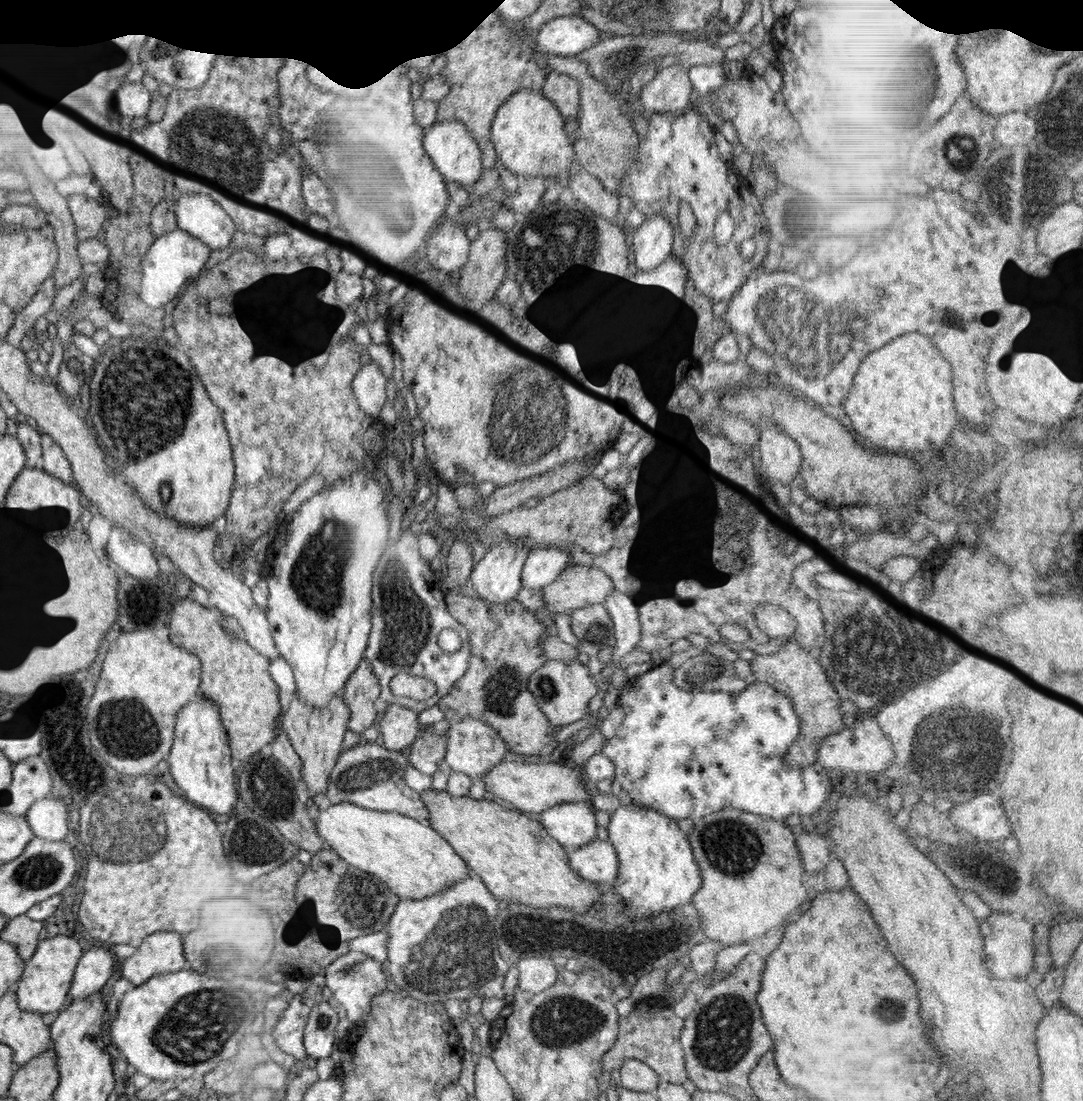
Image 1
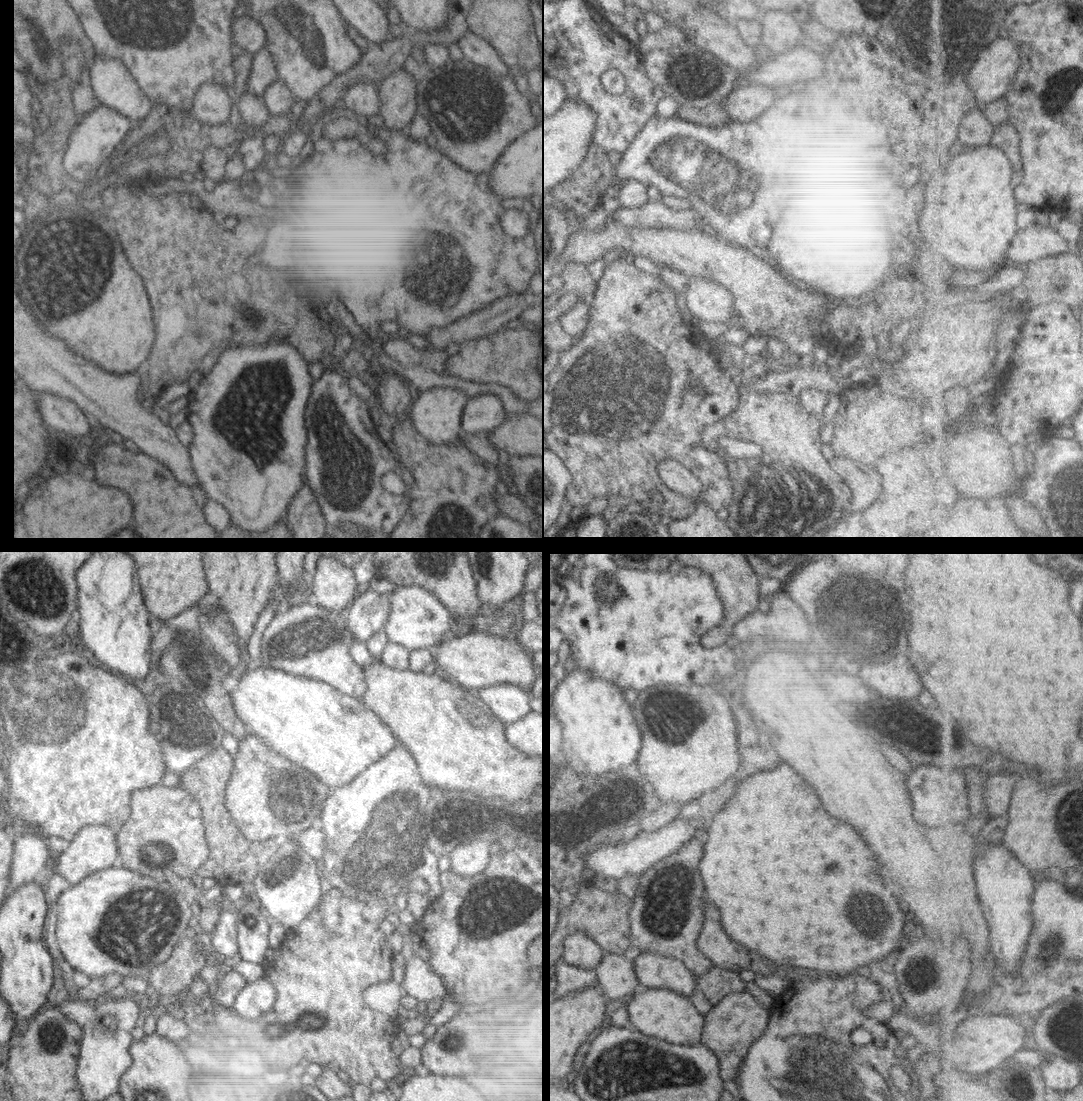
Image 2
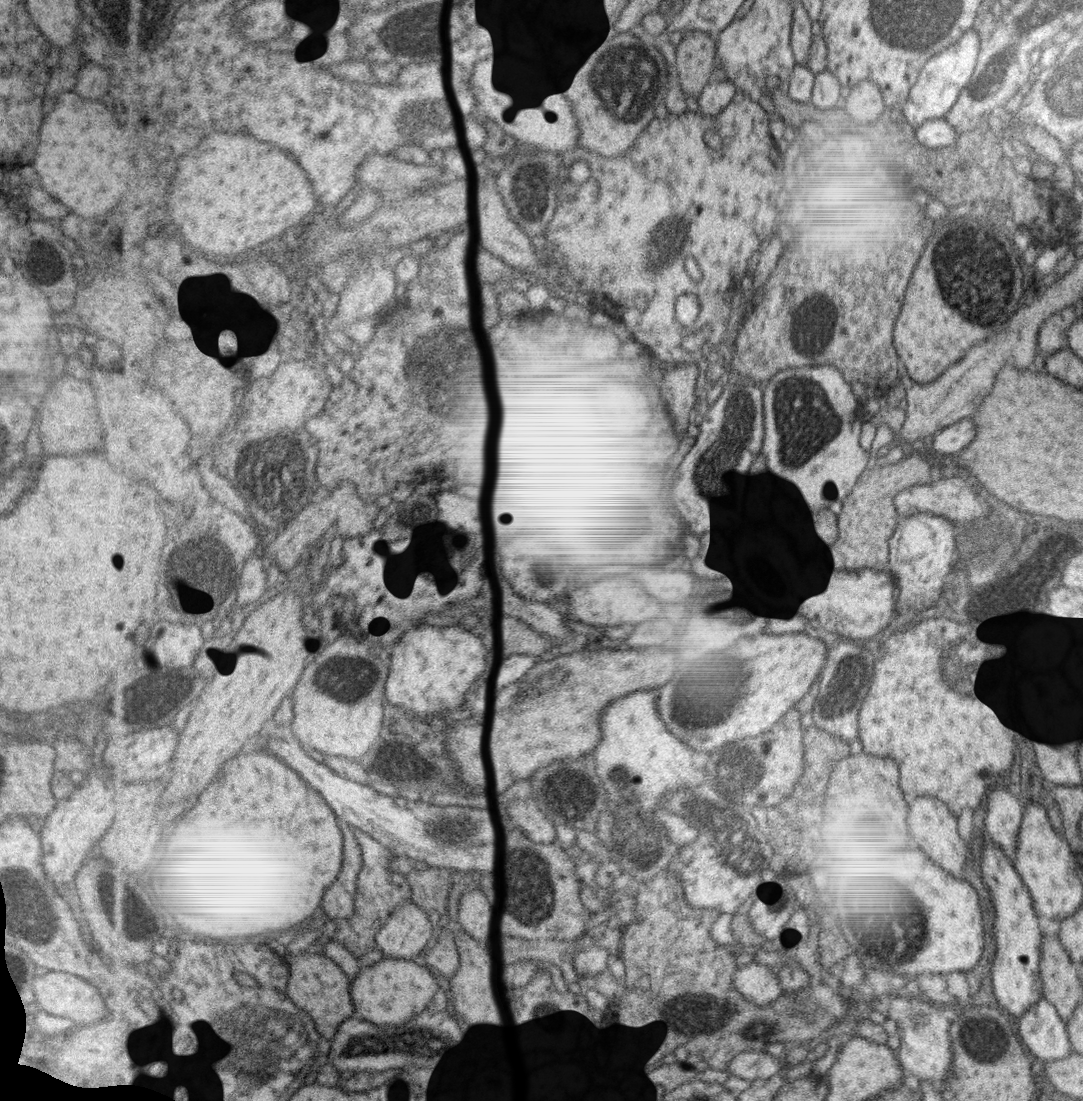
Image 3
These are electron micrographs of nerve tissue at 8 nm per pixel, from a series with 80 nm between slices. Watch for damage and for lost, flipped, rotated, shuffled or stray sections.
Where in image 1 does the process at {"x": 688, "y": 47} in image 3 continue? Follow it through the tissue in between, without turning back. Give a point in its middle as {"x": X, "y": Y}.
{"x": 484, "y": 271}

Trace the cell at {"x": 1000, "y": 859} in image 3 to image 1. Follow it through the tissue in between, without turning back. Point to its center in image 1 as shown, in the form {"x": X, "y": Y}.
{"x": 86, "y": 1067}

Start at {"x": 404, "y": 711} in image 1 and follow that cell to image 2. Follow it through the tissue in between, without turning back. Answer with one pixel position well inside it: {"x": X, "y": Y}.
{"x": 334, "y": 586}

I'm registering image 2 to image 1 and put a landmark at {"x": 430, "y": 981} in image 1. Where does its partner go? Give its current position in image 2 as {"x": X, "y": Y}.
{"x": 358, "y": 884}

